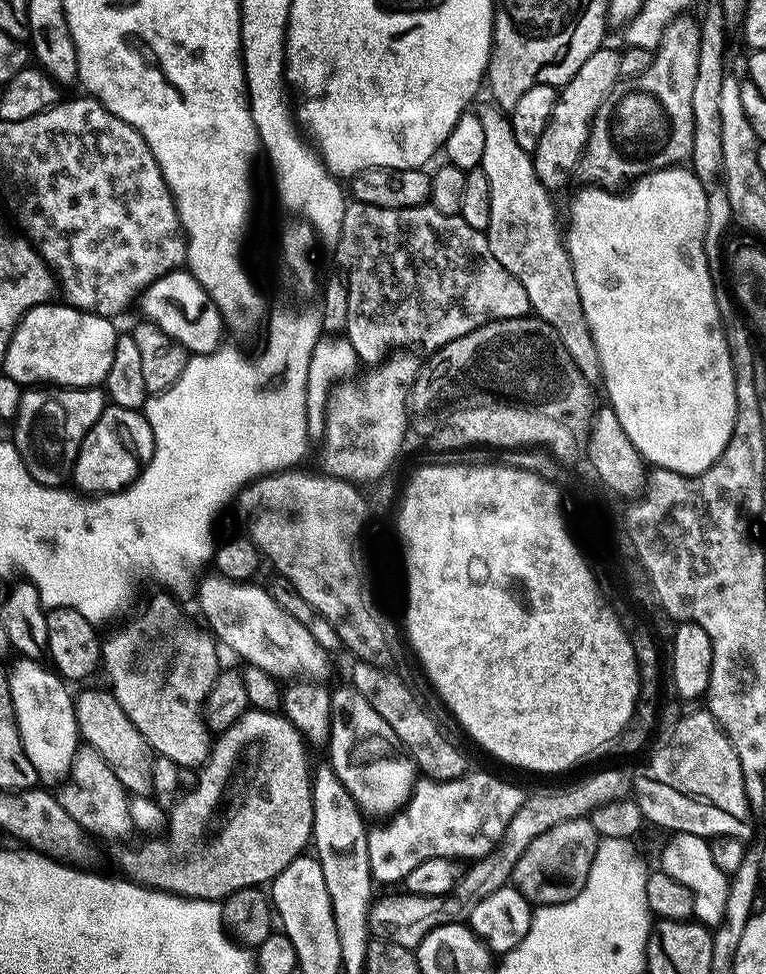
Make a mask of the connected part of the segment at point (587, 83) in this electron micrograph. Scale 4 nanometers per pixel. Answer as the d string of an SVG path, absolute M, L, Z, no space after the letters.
M602 46L590 54L590 58L582 62L582 70L578 70L578 74L574 74L574 78L559 89L554 114L550 114L550 122L543 131L536 151L532 153L534 170L549 190L562 187L571 178L572 172L574 176L579 169L588 146L588 136L592 133L592 120L597 110L609 99L608 91L617 87L616 79L621 79L621 53L608 47Z

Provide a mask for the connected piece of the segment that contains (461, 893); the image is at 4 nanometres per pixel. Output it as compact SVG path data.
M608 768L605 772L596 772L593 776L584 776L577 784L568 784L565 788L540 788L537 792L529 791L518 806L514 818L510 820L499 844L493 848L489 856L475 861L472 868L463 873L460 879L444 896L415 896L410 891L403 891L402 896L377 895L372 902L368 915L368 926L371 935L377 940L386 940L390 944L415 949L438 926L458 924L471 921L474 906L482 902L494 890L505 887L512 879L512 871L518 858L538 838L538 834L546 834L550 826L558 826L558 822L573 820L579 816L591 817L598 806L609 804L611 800L623 800L630 792L630 776L619 772L616 768Z

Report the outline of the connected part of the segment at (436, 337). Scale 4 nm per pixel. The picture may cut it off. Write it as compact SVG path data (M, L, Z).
M361 200L345 203L339 252L348 267L344 332L357 352L359 363L364 366L375 366L387 360L390 350L444 348L450 341L492 320L509 320L533 311L521 282L490 252L485 233L474 230L460 215L447 216L428 204L387 208L370 206Z

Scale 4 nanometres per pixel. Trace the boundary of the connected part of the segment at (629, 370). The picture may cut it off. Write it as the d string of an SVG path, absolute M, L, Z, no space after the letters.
M688 166L659 168L641 176L627 190L609 190L595 186L584 186L584 189L572 200L572 217L566 222L566 245L572 259L574 279L578 286L578 295L585 311L589 332L593 336L598 358L600 359L602 387L608 394L607 403L612 412L622 422L622 430L626 430L626 438L634 442L649 465L674 470L683 476L697 476L714 462L726 450L732 437L736 421L736 399L734 398L734 370L730 362L730 350L724 337L724 325L720 319L718 302L714 294L714 282L710 278L710 266L706 258L706 190L702 190L702 182L698 182L695 172Z

